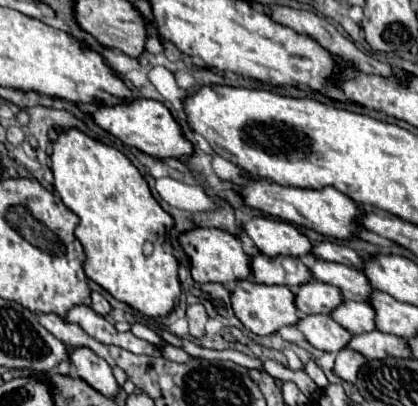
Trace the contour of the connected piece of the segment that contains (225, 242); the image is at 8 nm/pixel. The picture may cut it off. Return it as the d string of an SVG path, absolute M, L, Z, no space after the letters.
M192 229L180 237L180 245L190 257L190 273L196 283L232 283L252 275L250 255L244 253L242 241L220 229Z

